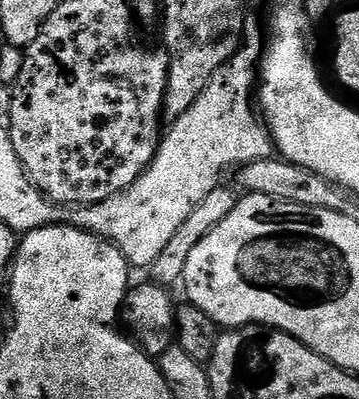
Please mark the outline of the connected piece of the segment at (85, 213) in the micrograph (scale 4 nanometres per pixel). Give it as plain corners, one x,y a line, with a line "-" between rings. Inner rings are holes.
253,23
247,24
244,29
244,36
241,38
238,50
226,62
218,68
216,75
212,75
212,79
208,79
208,87
204,87
204,91
200,91
200,97
192,103
192,107
188,107
188,111
184,111
180,115
180,119
176,119
170,126
170,130
165,130
164,136
161,138
156,155
152,159
152,163
146,170
136,179
136,183
132,183
124,191
120,191
116,195
112,195
108,199
104,199
95,205
80,205
69,210
69,224
76,225
81,229
88,229
92,233
96,233
105,238
106,241
118,248
124,254
127,261
135,270
153,266
156,255
160,255
160,251
164,251
164,246
172,239
172,234
184,224
184,219
188,219
188,215
192,215
192,207
196,207
196,203
200,203
200,199
204,199
204,195
208,195
208,191
212,191
223,180
222,172
225,169
233,170
235,167
241,167
249,161
256,159
264,159
271,156
275,152
276,146
274,138
270,136
270,130
266,128
265,120
260,116
259,110
256,108
256,86
260,81
260,62
264,52
264,29

